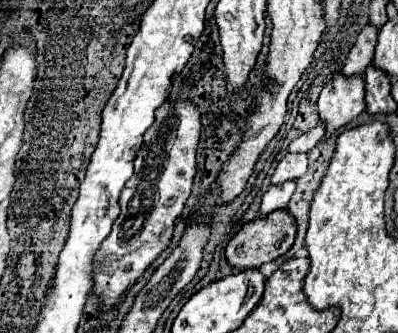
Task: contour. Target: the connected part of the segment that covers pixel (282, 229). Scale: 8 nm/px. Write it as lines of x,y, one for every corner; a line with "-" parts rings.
276,210
274,214
268,214
266,218
256,218
248,224
242,226
242,230
228,242
226,246
226,258
230,266
236,270
246,270
246,268
260,268
264,262
276,260
282,254
286,254
296,236
296,222
288,210

